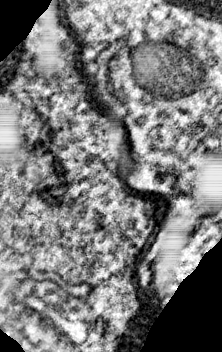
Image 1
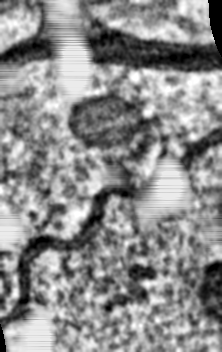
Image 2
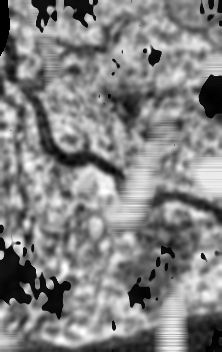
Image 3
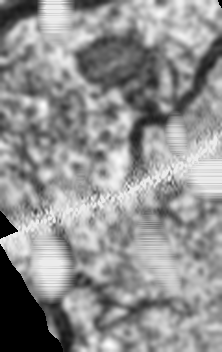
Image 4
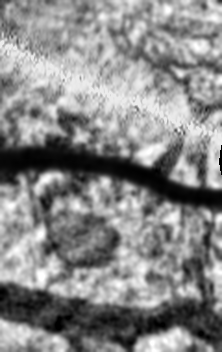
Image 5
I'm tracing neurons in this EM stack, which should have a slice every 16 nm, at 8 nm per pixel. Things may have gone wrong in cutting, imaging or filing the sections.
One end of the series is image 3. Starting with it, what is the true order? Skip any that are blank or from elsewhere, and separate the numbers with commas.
3, 4, 2, 5, 1

